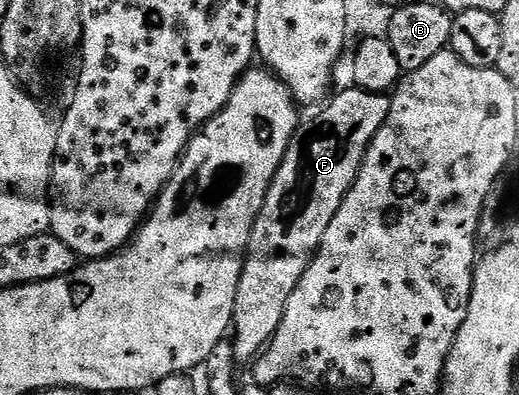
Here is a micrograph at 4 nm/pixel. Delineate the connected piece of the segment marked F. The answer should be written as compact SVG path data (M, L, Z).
M348 87L348 91L319 109L324 111L317 112L308 123L300 122L269 185L265 205L261 205L237 285L233 342L240 364L250 364L277 333L293 289L297 289L311 258L319 250L329 221L341 209L341 201L345 201L361 169L367 146L391 111L390 94Z

